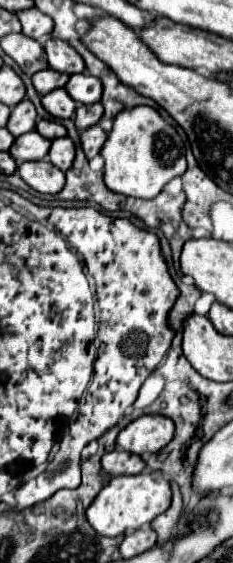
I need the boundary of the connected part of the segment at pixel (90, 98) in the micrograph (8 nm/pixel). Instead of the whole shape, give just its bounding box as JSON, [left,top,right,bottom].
[64,72,102,104]

